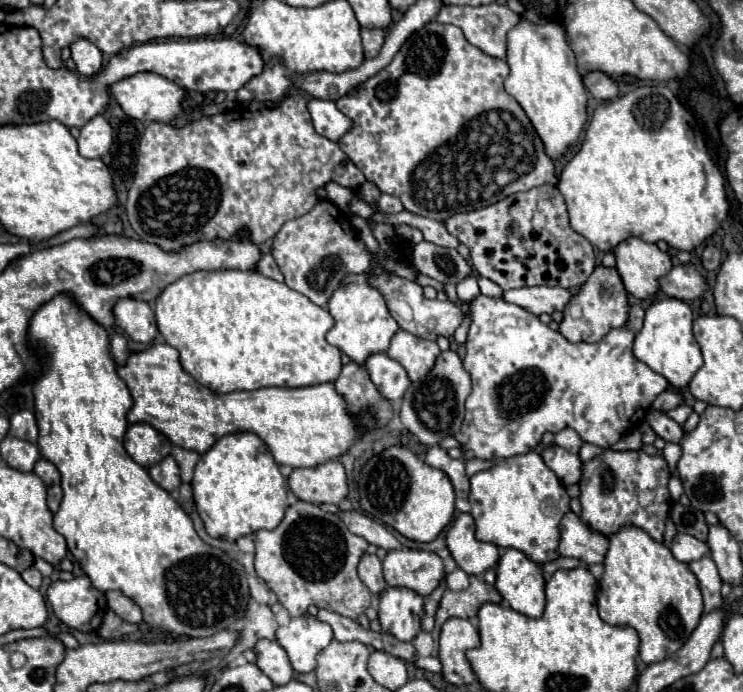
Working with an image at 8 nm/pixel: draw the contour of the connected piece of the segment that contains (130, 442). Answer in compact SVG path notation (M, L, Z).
M131 424L125 432L125 450L137 464L149 468L169 456L171 442L149 424Z

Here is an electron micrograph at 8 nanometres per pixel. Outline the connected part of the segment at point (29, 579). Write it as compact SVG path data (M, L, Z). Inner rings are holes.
M34 566L27 568L21 576L33 588L39 588L42 584L42 574Z

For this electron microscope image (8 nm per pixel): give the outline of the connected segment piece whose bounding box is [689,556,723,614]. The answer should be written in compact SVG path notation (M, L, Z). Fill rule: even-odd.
M703 556L691 562L689 568L699 580L699 588L701 588L703 602L705 602L703 614L717 610L723 604L723 598L721 598L721 576L715 568L715 562L709 556Z

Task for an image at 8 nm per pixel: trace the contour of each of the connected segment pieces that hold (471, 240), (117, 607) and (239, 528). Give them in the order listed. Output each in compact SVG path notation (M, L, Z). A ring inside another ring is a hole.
M543 184L539 188L531 188L527 192L511 194L497 204L487 208L479 208L465 214L455 214L447 222L447 230L471 250L471 264L479 272L499 284L503 290L521 288L521 286L561 286L561 288L577 288L581 286L597 266L593 246L587 238L579 236L569 226L569 216L565 208L565 200L557 186Z
M111 590L105 594L107 596L107 604L113 612L117 612L123 620L133 622L133 624L141 624L141 608L127 596L123 596L119 590Z
M253 432L223 436L205 452L193 474L193 498L205 530L213 538L237 540L261 528L273 530L283 520L287 508L287 486L265 442Z

